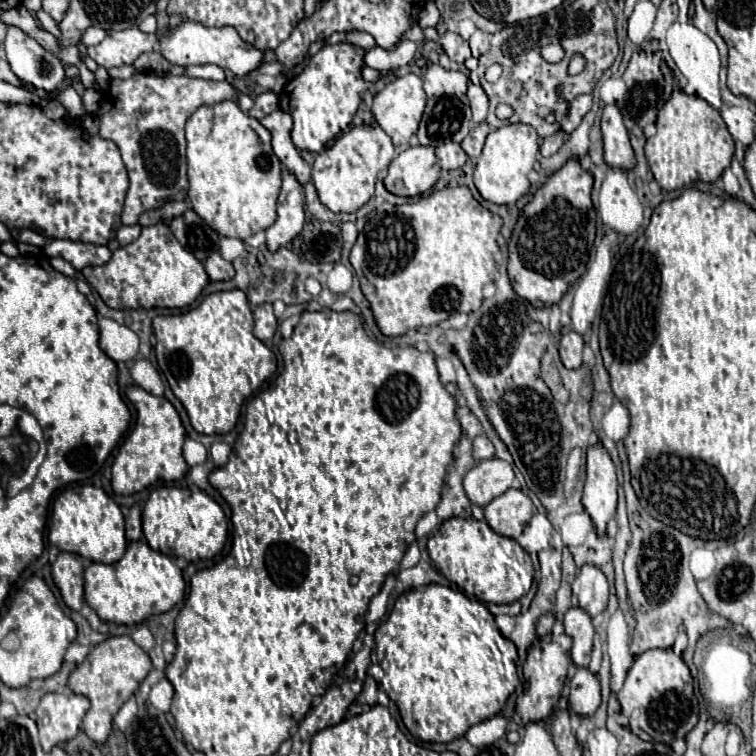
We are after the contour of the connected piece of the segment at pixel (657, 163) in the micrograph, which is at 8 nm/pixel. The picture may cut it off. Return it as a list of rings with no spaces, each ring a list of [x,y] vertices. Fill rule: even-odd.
[[[673,91],[657,115],[657,133],[647,139],[645,155],[651,173],[663,191],[675,191],[693,181],[713,183],[729,167],[735,143],[719,111],[699,95]]]

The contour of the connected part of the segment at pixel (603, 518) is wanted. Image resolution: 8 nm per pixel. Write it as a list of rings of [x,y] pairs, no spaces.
[[[601,445],[587,447],[587,479],[583,505],[599,533],[605,533],[607,521],[617,507],[617,469],[609,451]]]

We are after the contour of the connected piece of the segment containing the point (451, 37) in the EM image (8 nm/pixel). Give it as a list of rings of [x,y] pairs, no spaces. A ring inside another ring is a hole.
[[[447,31],[447,33],[439,35],[439,43],[443,45],[443,49],[449,55],[449,59],[455,61],[455,63],[459,63],[459,65],[463,65],[463,61],[471,57],[469,43],[465,39],[461,39],[457,33]]]

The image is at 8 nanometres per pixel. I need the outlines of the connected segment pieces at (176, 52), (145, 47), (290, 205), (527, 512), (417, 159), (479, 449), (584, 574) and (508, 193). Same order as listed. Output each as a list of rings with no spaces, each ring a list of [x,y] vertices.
[[[181,23],[175,31],[165,31],[163,39],[161,39],[161,55],[175,65],[187,67],[187,65],[207,65],[207,63],[215,63],[221,69],[231,71],[235,77],[243,79],[247,77],[251,71],[255,71],[257,67],[261,67],[265,63],[265,51],[257,49],[255,45],[243,41],[239,37],[239,33],[231,27],[213,27],[213,29],[205,29],[199,23]]]
[[[135,27],[123,31],[107,31],[107,37],[99,45],[89,47],[89,57],[97,65],[109,69],[133,63],[141,53],[149,53],[155,49],[157,49],[157,37],[147,35]]]
[[[283,167],[283,187],[277,205],[277,221],[267,229],[267,247],[279,249],[287,245],[293,237],[297,237],[303,229],[305,221],[305,193],[303,185],[295,179],[295,175]]]
[[[519,489],[505,491],[503,495],[487,503],[483,509],[485,509],[485,521],[489,523],[489,527],[495,533],[511,539],[517,539],[521,535],[523,527],[531,521],[535,513],[535,505]]]
[[[409,147],[391,161],[385,187],[393,195],[415,197],[429,191],[439,179],[439,173],[441,169],[433,147]]]
[[[481,433],[479,437],[473,439],[473,457],[475,457],[475,461],[483,461],[483,459],[495,457],[493,443],[485,437],[485,433]]]
[[[585,563],[577,579],[573,581],[573,593],[579,597],[579,605],[591,615],[599,615],[607,607],[607,597],[609,597],[609,585],[603,575],[603,571],[591,563]]]
[[[505,125],[501,129],[493,129],[487,135],[483,153],[475,167],[475,187],[481,197],[495,205],[515,205],[519,197],[529,191],[529,171],[537,161],[539,153],[539,137],[535,129],[529,125]]]

